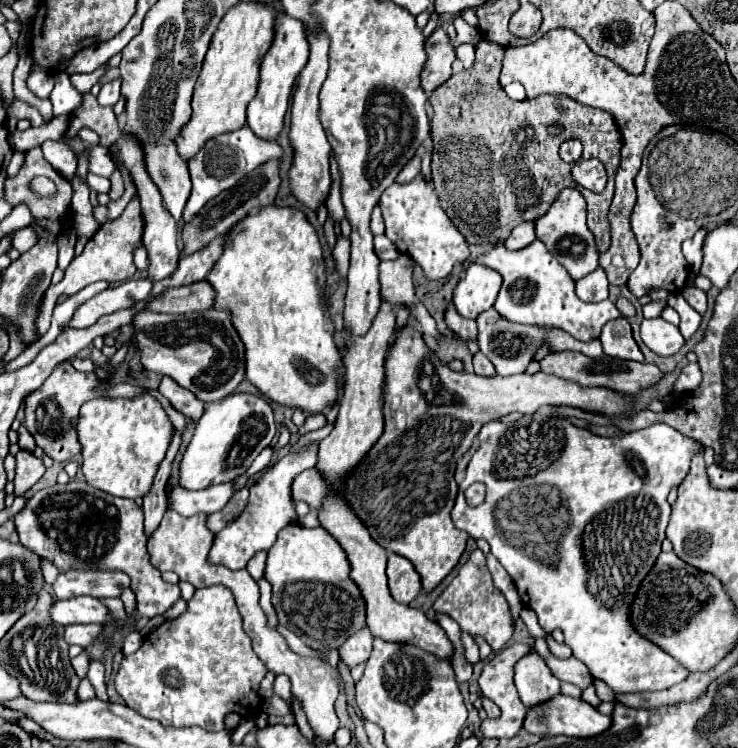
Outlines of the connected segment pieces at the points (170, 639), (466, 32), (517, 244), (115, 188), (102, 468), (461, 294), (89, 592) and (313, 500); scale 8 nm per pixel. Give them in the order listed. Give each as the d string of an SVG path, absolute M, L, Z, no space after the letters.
M208 586L196 590L188 602L188 610L176 620L166 620L154 634L144 638L138 652L124 656L116 674L116 692L124 698L126 706L144 718L158 720L168 726L200 726L204 730L224 730L224 716L230 712L248 714L256 712L260 704L258 686L268 674L262 660L254 654L252 644L242 630L242 616L236 608L236 598L224 586Z
M460 16L454 18L454 28L456 28L456 32L458 32L458 36L456 36L456 46L462 44L462 40L468 42L468 44L476 44L476 42L482 38L480 32L478 32L476 28L468 26Z
M524 222L524 224L516 226L516 228L510 232L510 236L506 238L504 246L506 246L508 250L520 250L520 248L524 248L526 244L530 244L534 238L536 238L536 234L534 234L534 224L532 224L532 222Z
M114 170L112 176L110 176L110 182L112 182L112 188L110 188L108 196L110 196L110 198L120 198L120 196L124 194L124 180L122 180L122 174L120 174L118 170Z
M152 396L132 400L90 400L80 408L78 438L82 444L82 472L94 488L118 498L144 498L160 462L172 442L172 426L164 408Z
M472 262L468 264L464 278L454 288L452 304L460 316L478 318L480 312L492 308L500 286L502 276L498 272Z
M70 570L64 574L58 574L54 582L54 594L58 600L74 598L74 596L120 596L122 588L128 588L130 580L126 572L110 570Z
M316 468L298 474L298 476L294 478L294 482L292 482L292 498L294 498L294 502L302 500L302 502L306 502L312 510L320 508L320 502L322 502L322 498L324 498L326 494L328 494L326 482L324 482L322 476L316 472Z

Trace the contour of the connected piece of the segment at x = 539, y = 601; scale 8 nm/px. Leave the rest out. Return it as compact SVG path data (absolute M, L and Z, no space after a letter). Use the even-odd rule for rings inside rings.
M530 414L524 416L522 420L506 426L502 422L488 422L480 436L480 446L474 452L468 468L466 468L466 478L460 482L458 486L458 498L456 504L452 508L452 522L458 530L466 530L472 538L484 538L490 544L492 554L498 558L498 562L506 568L506 572L512 576L518 594L522 598L522 602L532 608L538 614L538 622L546 632L552 632L554 628L560 628L564 632L564 644L570 646L572 656L582 660L590 674L598 680L604 680L614 692L646 692L646 690L666 690L678 682L682 682L688 676L688 670L684 666L680 666L674 658L670 658L666 652L662 652L656 644L644 640L638 632L632 630L630 620L628 620L628 608L630 602L640 586L640 582L644 580L644 576L650 572L650 568L654 566L658 554L660 554L660 544L664 540L664 530L668 524L668 516L670 516L670 504L668 504L668 492L672 486L678 486L684 476L688 474L690 468L690 460L692 460L692 452L696 452L696 448L700 448L700 444L680 432L676 432L674 428L670 428L668 424L652 424L644 430L636 430L636 432L628 432L622 436L594 436L592 432L584 430L584 428L576 428L566 420L560 420L558 416L542 416L542 414ZM474 482L482 482L486 484L486 498L480 506L468 506L464 500L464 490L474 484Z

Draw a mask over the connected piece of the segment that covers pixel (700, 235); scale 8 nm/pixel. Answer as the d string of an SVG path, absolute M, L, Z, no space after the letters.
M700 230L692 238L684 240L684 244L682 244L684 258L686 258L688 265L694 269L692 272L695 274L699 273L700 264L702 264L702 240L704 240L704 236L706 236L706 230Z

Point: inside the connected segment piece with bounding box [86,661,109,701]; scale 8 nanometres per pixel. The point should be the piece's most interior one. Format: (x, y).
(95, 675)

